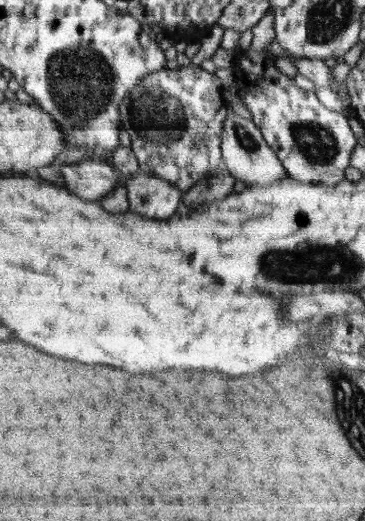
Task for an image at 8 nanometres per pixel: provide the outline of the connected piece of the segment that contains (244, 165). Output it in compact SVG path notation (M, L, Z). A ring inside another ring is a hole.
M230 111L225 120L223 132L223 162L234 178L241 180L246 186L266 186L273 180L284 180L287 172L282 166L273 149L266 144L260 129L250 119L244 119Z

